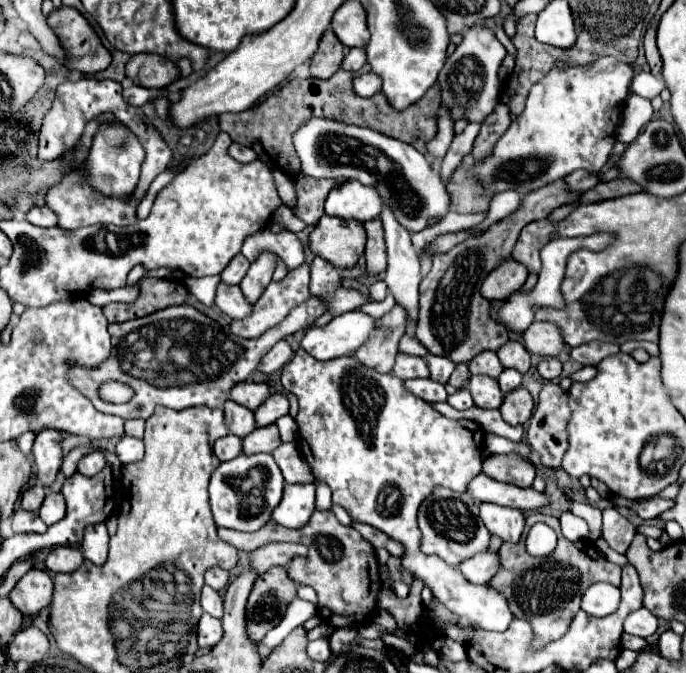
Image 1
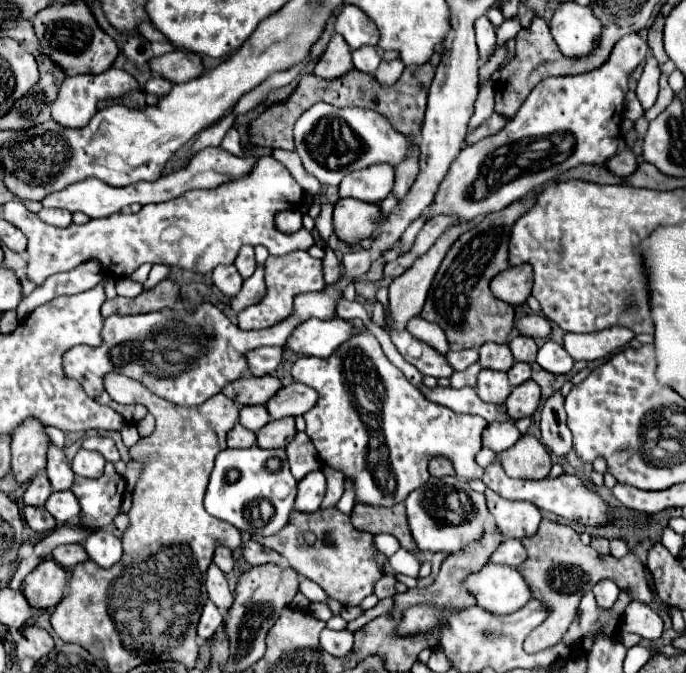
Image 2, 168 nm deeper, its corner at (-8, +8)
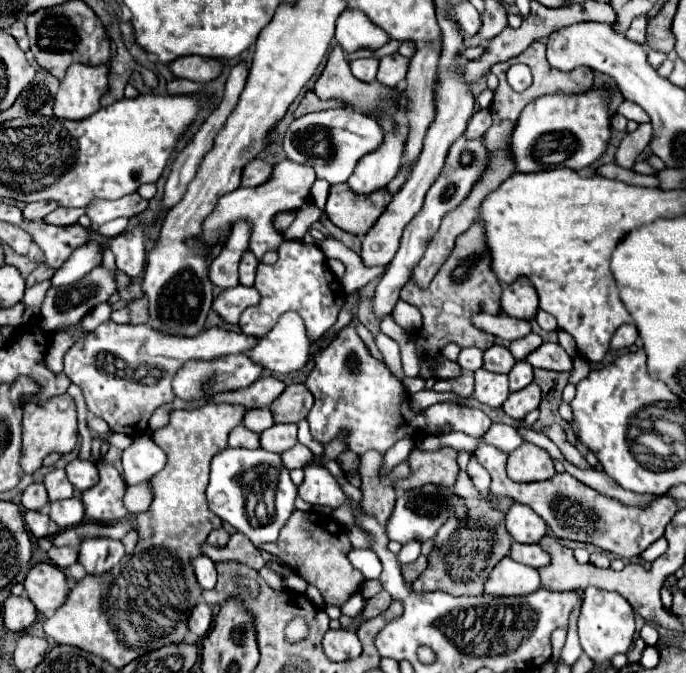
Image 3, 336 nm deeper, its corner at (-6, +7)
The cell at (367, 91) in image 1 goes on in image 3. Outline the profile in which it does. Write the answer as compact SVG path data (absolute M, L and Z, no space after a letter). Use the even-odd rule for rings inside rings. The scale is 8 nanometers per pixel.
M399 52L391 56L383 56L377 72L377 82L381 82L387 88L399 86L407 74L407 66L409 66L409 58L401 56Z

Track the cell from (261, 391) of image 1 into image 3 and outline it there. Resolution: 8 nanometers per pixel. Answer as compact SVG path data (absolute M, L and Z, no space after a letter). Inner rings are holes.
M259 378L251 386L233 390L233 392L219 392L217 396L207 396L207 402L229 402L229 404L241 404L247 410L251 408L263 408L269 406L281 392L285 390L285 384L277 378Z

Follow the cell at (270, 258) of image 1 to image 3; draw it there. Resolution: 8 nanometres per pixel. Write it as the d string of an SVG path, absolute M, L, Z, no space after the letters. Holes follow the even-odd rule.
M237 284L235 288L229 288L229 290L223 290L219 294L219 298L213 300L213 308L215 312L229 324L237 324L239 322L239 316L245 308L249 306L255 306L257 302L261 300L259 292L255 286L243 286L243 284Z

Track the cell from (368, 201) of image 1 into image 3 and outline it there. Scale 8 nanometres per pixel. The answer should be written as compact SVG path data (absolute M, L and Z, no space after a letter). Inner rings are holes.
M399 124L393 132L385 132L385 142L379 150L359 160L353 176L347 180L355 194L371 194L383 190L401 170L401 152L407 136L407 126Z

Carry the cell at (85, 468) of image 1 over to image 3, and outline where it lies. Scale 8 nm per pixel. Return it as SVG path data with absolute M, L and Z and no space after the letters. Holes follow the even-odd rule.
M75 458L73 462L67 464L65 472L67 472L67 478L71 480L71 484L75 486L75 494L81 494L83 490L95 486L97 480L99 480L97 466L91 460Z

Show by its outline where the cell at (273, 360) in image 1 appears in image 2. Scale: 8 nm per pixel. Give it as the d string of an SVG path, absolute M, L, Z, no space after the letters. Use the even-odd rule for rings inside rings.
M259 347L253 351L247 351L247 371L255 377L263 377L281 363L283 347Z

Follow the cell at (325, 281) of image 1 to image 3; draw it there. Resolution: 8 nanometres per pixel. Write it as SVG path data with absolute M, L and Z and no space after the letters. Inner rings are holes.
M316 179L311 186L311 198L313 198L313 204L317 208L325 208L325 202L327 202L327 196L329 196L329 182L325 180Z

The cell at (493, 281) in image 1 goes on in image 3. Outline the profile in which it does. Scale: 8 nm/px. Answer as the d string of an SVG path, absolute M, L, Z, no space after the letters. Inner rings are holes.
M519 276L513 284L503 286L501 308L513 318L523 318L523 320L535 318L539 300L537 300L537 292L535 292L533 284L529 284L527 276Z

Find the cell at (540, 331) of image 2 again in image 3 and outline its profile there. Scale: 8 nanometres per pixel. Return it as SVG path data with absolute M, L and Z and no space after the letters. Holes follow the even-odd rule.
M477 314L473 316L473 324L493 336L505 338L505 340L517 340L523 338L531 332L531 322L529 320L517 320L507 314L491 316L491 314Z

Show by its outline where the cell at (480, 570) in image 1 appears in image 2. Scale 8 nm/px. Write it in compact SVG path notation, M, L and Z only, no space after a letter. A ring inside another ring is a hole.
M505 539L491 555L491 563L503 563L511 567L519 567L521 563L525 563L525 559L527 559L527 551L519 539Z

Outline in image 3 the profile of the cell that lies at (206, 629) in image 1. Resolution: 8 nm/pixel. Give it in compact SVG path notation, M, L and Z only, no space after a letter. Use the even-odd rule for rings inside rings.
M201 602L201 604L197 604L197 606L191 610L189 630L191 630L195 636L203 638L203 636L209 632L211 622L213 622L213 610L211 610L211 606L207 606L205 602Z

